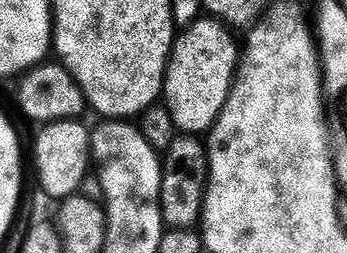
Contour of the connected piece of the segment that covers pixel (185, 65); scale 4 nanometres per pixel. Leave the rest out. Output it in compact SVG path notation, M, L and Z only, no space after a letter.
M213 19L195 21L184 33L182 30L176 36L171 60L165 68L167 82L163 85L167 92L165 108L175 120L176 130L187 135L202 135L215 128L215 122L227 103L226 96L230 92L227 75L230 69L232 72L233 64L230 57L221 59L221 45L215 45Z

